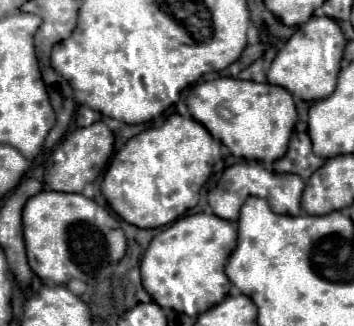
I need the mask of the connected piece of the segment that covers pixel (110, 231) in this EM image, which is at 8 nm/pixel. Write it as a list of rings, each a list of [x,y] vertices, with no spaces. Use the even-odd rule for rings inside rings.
[[[42,190],[30,198],[22,214],[28,264],[42,280],[68,284],[72,278],[88,282],[102,268],[116,264],[126,254],[126,236],[118,220],[82,194]]]

